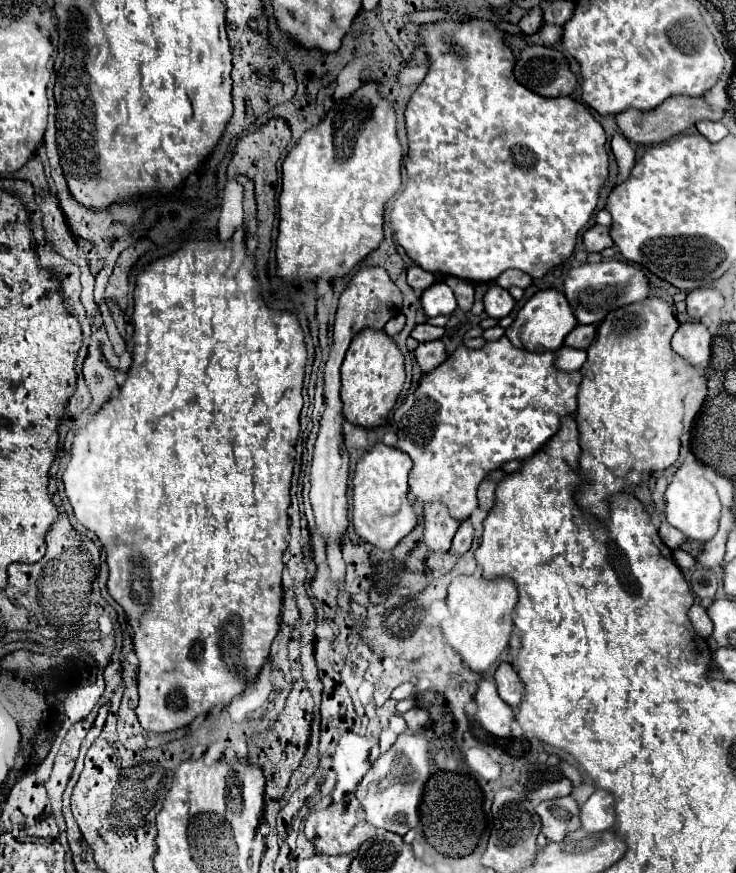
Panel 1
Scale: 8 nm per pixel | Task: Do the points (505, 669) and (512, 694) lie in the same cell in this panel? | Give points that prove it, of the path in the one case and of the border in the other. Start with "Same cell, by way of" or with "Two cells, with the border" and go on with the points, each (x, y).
Same cell, by way of (509, 696)

